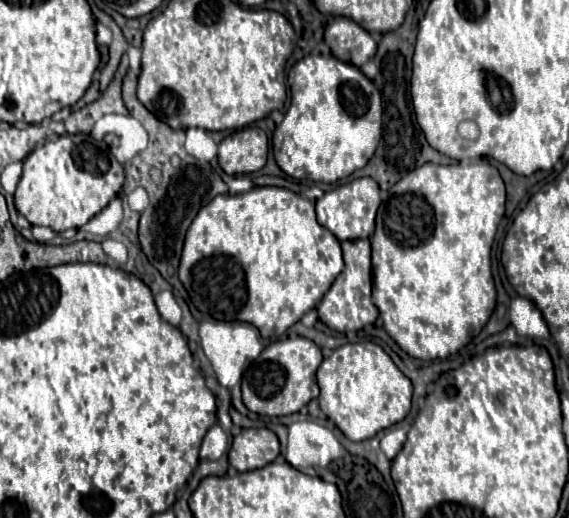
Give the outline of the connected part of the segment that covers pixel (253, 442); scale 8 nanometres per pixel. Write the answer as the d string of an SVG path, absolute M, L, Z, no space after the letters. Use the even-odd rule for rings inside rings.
M246 428L234 438L228 458L238 472L248 472L264 468L266 464L274 462L278 454L280 454L280 442L272 430Z

